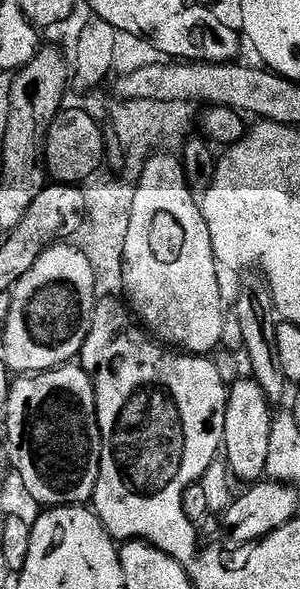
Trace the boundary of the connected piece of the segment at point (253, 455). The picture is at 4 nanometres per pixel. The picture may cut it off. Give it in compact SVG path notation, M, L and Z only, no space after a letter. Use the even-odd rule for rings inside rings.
M239 378L231 383L226 398L226 421L224 422L224 460L229 471L247 482L258 482L266 476L268 466L269 439L275 417L272 415L272 402L253 378Z

